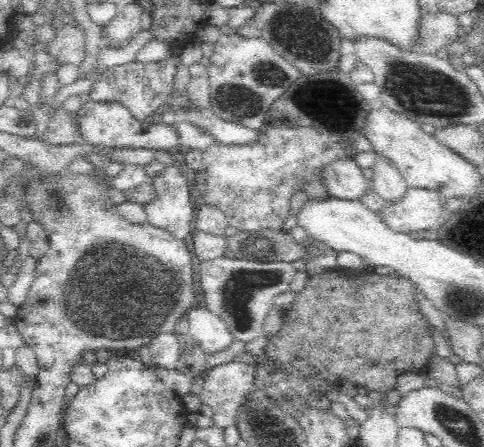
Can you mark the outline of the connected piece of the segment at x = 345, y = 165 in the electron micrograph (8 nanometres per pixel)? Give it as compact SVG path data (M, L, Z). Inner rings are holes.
M354 159L336 160L326 168L328 191L333 198L360 201L373 189L372 180L366 180Z

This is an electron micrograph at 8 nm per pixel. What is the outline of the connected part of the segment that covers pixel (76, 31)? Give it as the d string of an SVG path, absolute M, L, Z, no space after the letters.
M68 24L56 27L54 40L47 49L59 63L79 66L85 57L84 30Z

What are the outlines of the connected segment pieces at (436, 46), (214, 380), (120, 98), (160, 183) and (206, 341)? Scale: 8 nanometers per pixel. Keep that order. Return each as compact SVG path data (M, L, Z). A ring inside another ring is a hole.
M423 12L420 18L420 53L436 53L459 40L461 29L457 15L450 13L430 14Z
M231 360L211 368L204 378L200 400L213 410L212 427L224 430L235 424L238 405L256 388L254 379L255 364Z
M176 54L162 62L140 64L132 61L106 68L93 81L86 97L96 102L122 103L136 117L136 120L144 121L152 114L158 115L163 109L164 102L173 88L173 77L178 66L181 66L180 55Z
M177 165L166 166L150 184L157 191L158 199L144 205L148 223L170 232L180 241L193 234L194 208L187 178Z
M204 306L190 308L185 318L190 327L189 336L205 355L222 352L234 341L226 324Z

